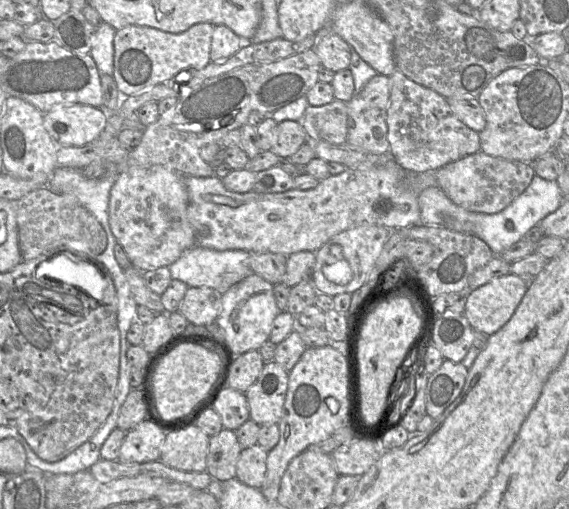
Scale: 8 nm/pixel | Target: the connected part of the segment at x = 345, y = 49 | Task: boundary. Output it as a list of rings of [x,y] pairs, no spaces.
[[[333,32],[319,41],[314,50],[323,68],[338,72],[349,67],[351,47],[343,38]]]

